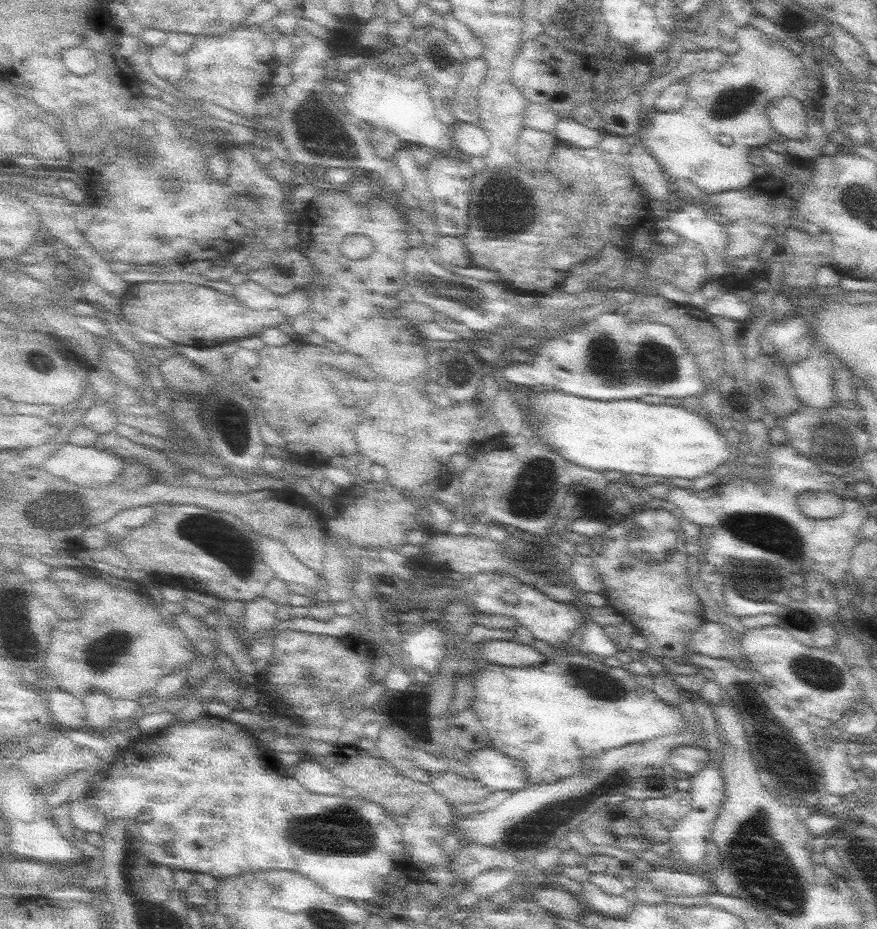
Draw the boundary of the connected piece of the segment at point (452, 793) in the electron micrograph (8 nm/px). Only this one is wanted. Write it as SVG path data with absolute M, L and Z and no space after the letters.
M455 770L430 774L430 776L430 784L457 809L464 804L478 804L492 794L475 776L464 778Z

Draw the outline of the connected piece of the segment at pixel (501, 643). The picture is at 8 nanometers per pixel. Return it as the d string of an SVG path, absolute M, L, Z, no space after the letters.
M514 639L494 640L483 644L483 649L478 649L480 654L486 660L494 662L494 664L502 664L502 666L540 666L546 662L546 656L540 654L534 646L526 646L526 644L518 644Z

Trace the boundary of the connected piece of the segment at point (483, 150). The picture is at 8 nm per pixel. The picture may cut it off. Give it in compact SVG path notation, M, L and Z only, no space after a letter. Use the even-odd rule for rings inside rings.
M458 122L452 128L460 156L468 159L487 156L491 144L486 131L480 125Z

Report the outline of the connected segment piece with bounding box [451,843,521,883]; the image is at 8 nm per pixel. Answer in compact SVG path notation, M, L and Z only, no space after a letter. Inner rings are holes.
M485 844L459 846L451 859L453 875L468 883L487 870L511 867L521 867L515 855Z

